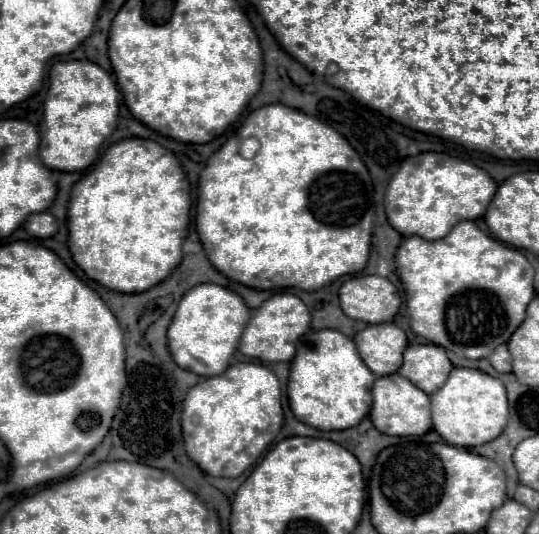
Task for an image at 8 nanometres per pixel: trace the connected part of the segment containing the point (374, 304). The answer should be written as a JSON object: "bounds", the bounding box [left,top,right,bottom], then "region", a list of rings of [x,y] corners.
{"bounds":[339,275,401,323],"region":[[[357,275],[339,289],[339,303],[347,317],[365,323],[391,321],[401,305],[397,287],[379,275]]]}

